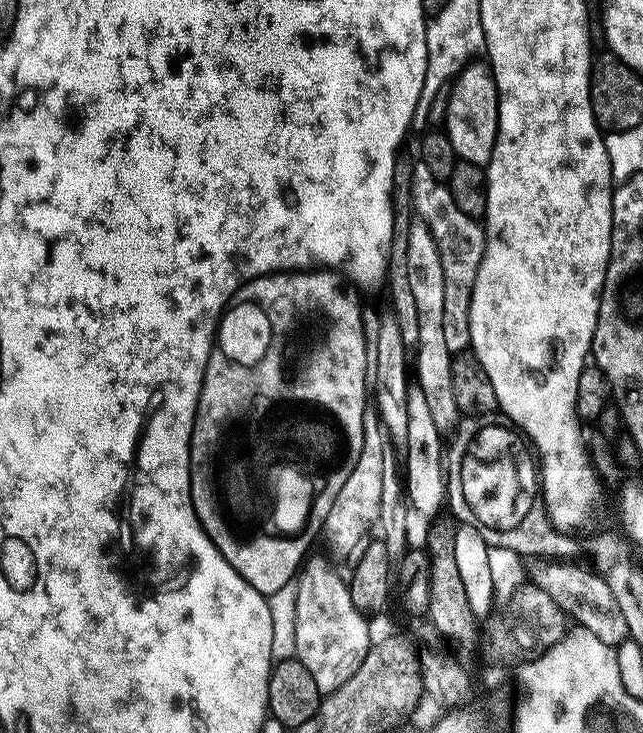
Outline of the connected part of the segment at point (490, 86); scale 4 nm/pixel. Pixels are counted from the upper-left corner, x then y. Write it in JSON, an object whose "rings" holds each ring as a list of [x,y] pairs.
{"rings":[[[484,62],[469,64],[451,81],[447,96],[448,109],[444,112],[442,128],[448,133],[450,146],[460,160],[487,166],[496,145],[500,113],[500,95],[496,89],[496,80],[492,76],[491,67]]]}

